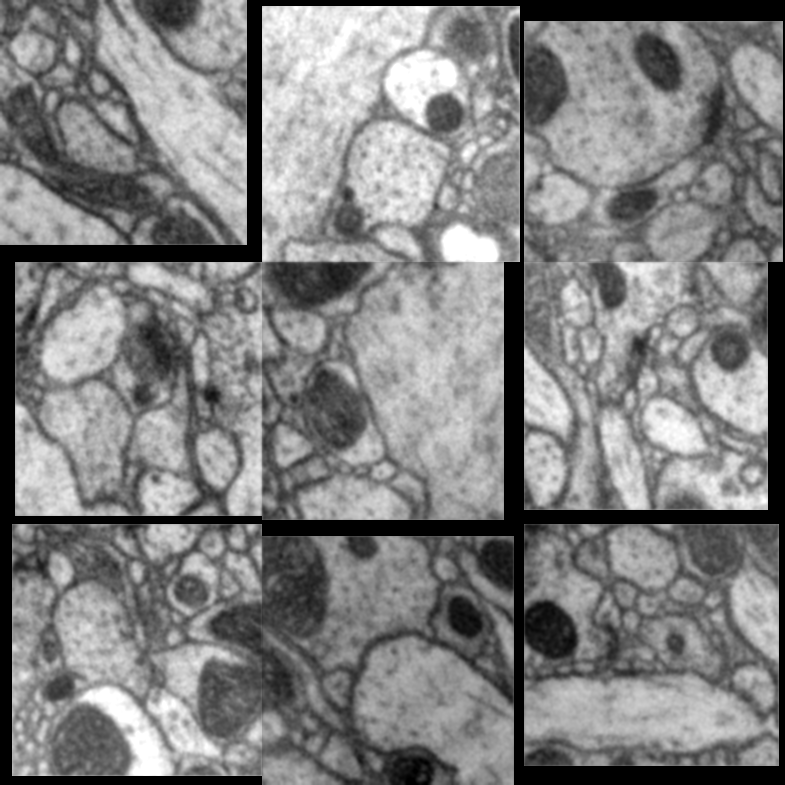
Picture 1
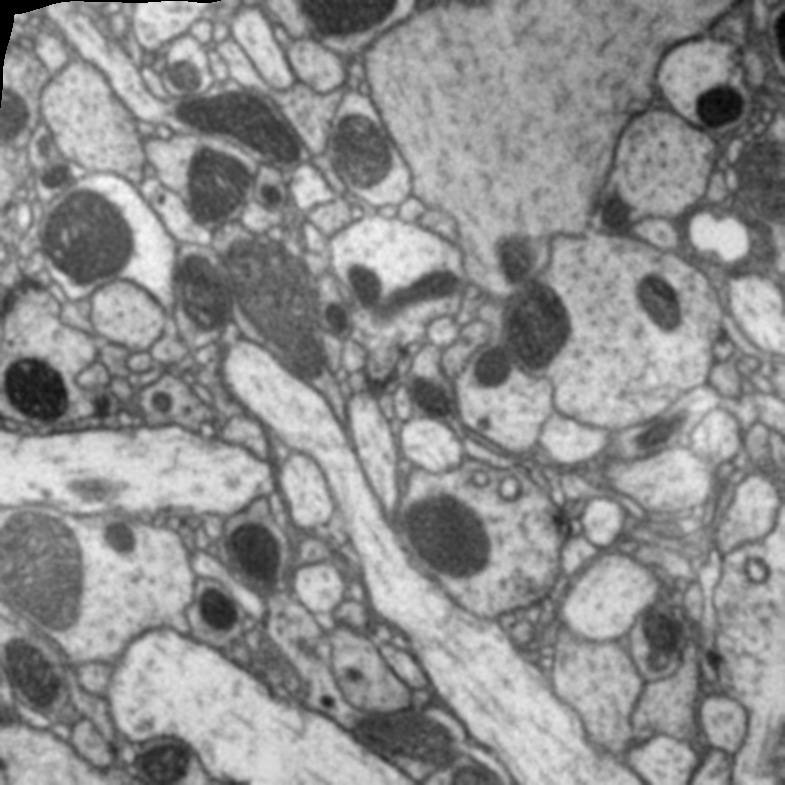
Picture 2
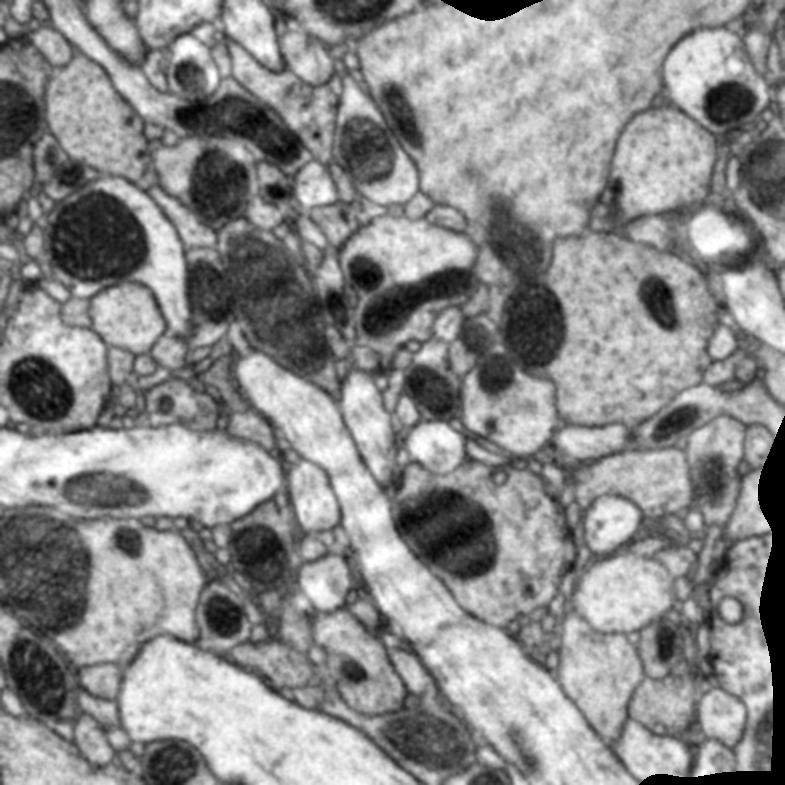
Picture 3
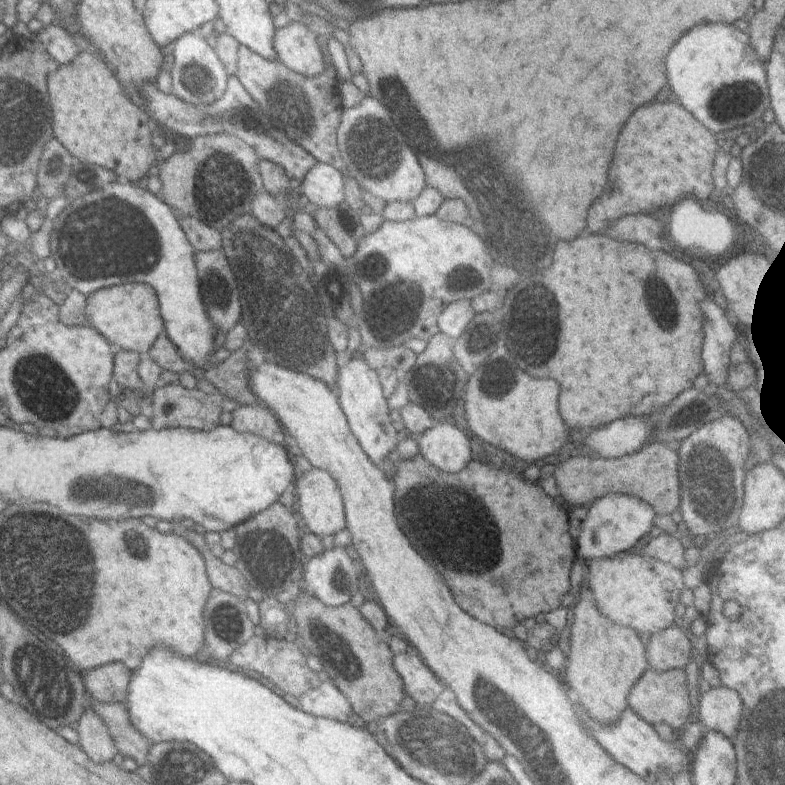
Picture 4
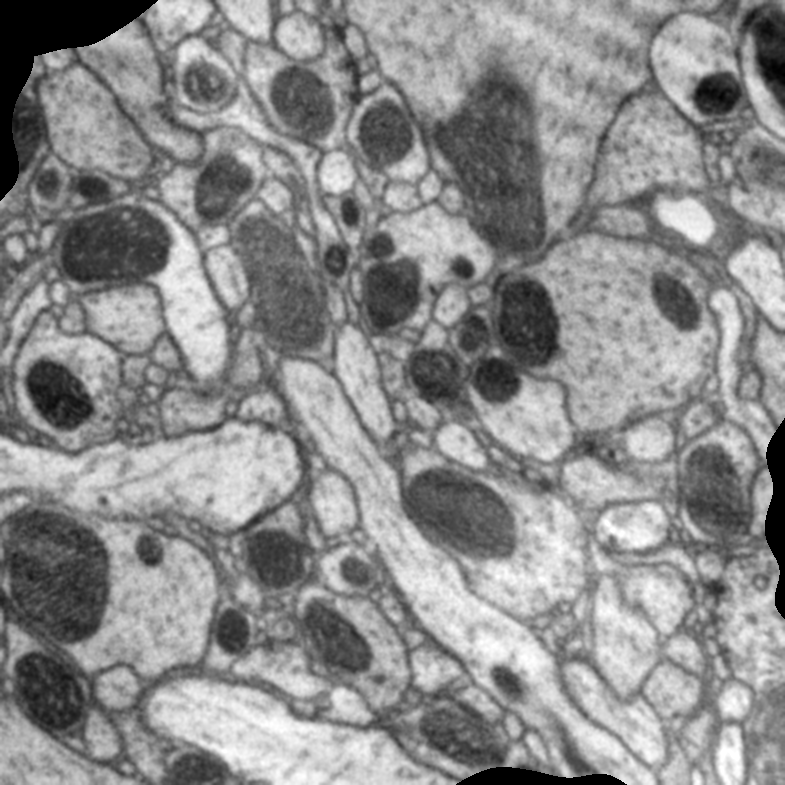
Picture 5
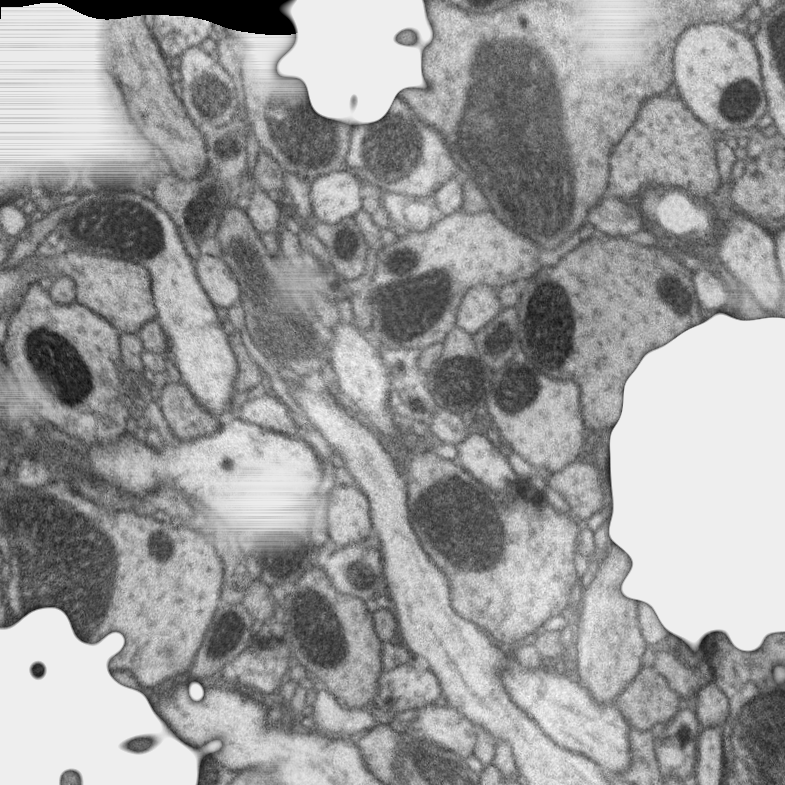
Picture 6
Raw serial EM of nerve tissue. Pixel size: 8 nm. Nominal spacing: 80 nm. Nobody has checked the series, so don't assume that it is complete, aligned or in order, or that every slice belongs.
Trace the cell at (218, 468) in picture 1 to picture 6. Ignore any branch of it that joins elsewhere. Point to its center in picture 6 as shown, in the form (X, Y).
(712, 706)

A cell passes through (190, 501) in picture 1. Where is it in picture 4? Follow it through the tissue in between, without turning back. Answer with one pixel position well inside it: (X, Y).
(631, 741)

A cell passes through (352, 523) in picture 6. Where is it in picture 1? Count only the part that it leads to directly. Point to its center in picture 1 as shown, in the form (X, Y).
(542, 462)

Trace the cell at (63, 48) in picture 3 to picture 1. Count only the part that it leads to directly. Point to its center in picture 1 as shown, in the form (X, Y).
(59, 567)

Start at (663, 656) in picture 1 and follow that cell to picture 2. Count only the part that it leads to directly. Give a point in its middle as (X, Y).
(170, 401)

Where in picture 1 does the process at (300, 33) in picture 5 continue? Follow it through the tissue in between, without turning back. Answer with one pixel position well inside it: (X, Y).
(306, 332)

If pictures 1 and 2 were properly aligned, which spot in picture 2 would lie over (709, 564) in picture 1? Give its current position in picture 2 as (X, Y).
(192, 322)

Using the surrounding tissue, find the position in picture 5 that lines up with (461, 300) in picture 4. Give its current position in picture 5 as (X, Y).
(448, 292)

